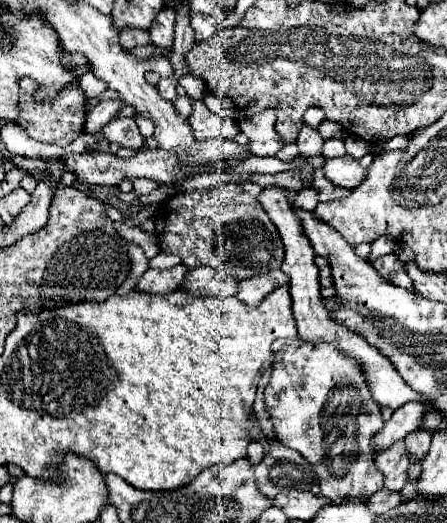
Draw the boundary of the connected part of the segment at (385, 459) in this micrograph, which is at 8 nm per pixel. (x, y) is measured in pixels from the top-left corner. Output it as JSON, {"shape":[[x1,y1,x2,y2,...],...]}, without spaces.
{"shape":[[399,441,395,447,379,453,375,457,375,465,385,475,385,489,387,491,401,491,407,483,407,469,409,469,409,455,405,451,405,443]]}

